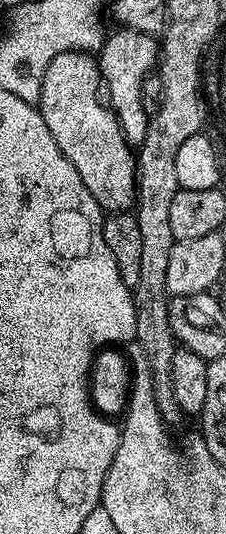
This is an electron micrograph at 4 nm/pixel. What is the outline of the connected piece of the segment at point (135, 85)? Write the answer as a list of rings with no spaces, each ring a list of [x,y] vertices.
[[[126,27],[116,28],[116,33],[106,38],[97,53],[97,64],[102,88],[105,90],[109,108],[119,120],[119,129],[127,144],[137,147],[145,139],[149,115],[143,109],[141,95],[143,81],[152,76],[159,59],[160,42],[150,33],[142,33]]]

